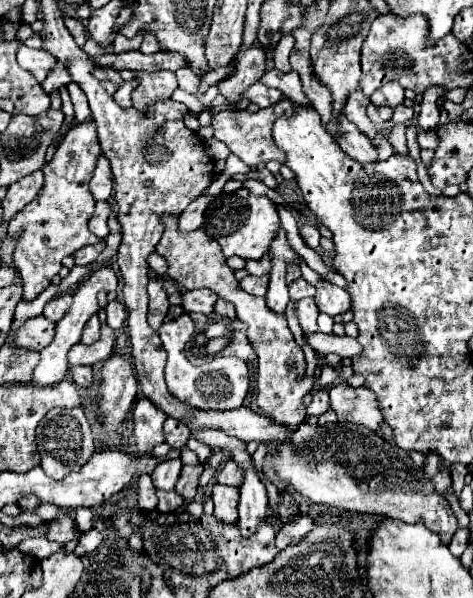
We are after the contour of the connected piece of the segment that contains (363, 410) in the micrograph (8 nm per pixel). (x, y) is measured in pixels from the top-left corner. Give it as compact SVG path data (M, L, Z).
M341 384L331 386L329 396L331 408L335 410L339 422L351 422L379 434L381 426L385 424L385 418L381 414L377 396L369 392L369 388L349 388L347 384Z

